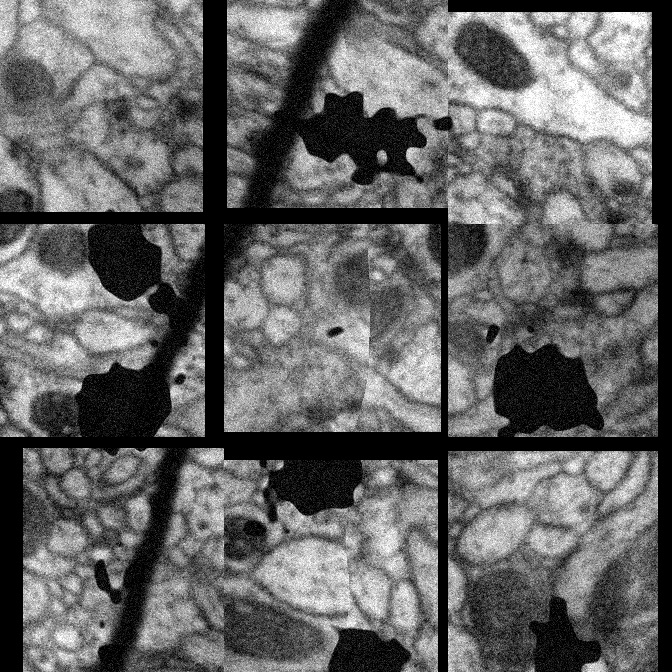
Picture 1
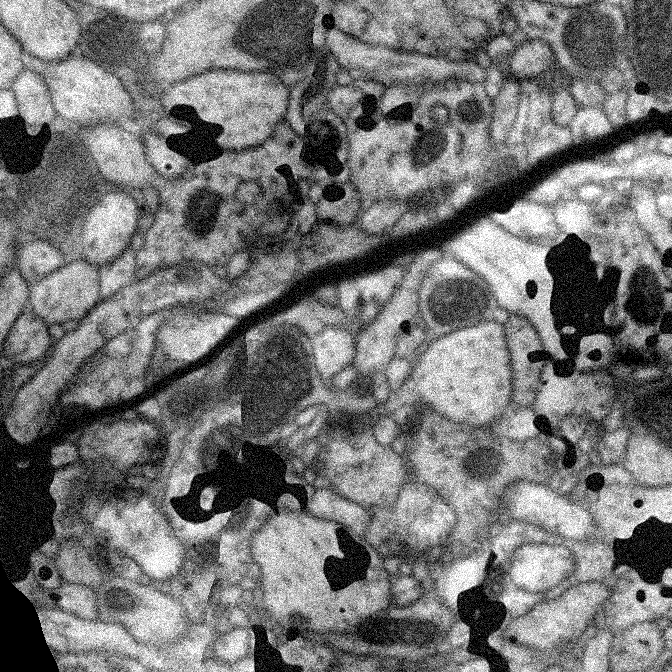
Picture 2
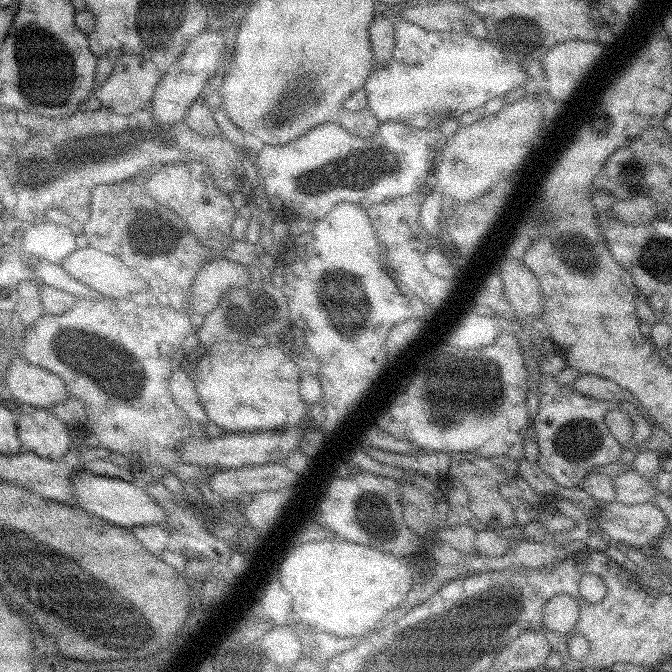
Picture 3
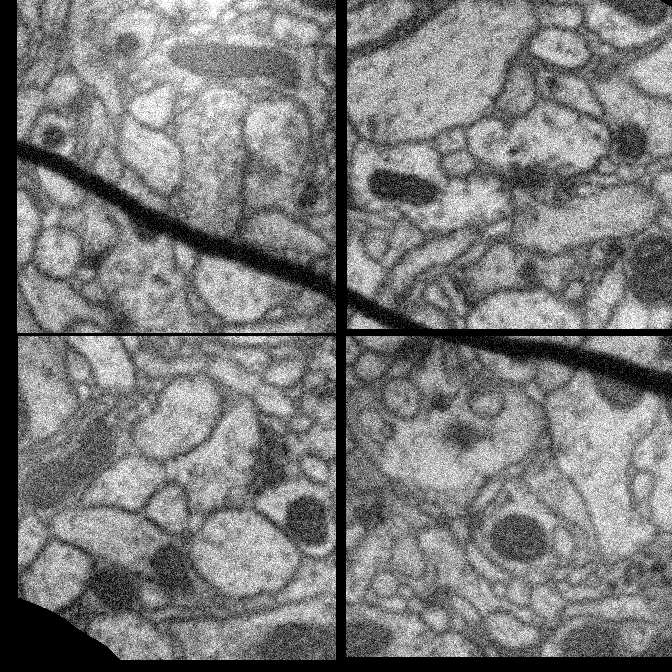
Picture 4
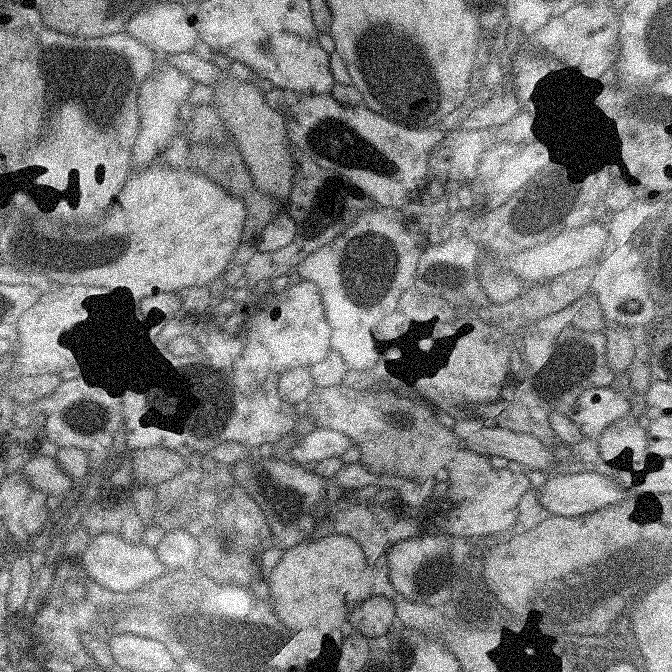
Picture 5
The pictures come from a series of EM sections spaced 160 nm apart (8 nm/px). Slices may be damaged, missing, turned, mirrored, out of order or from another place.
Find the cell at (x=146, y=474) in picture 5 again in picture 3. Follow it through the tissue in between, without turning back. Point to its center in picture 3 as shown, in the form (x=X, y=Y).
(x=480, y=479)

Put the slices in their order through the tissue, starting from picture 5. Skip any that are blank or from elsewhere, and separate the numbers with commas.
5, 3, 4, 1, 2

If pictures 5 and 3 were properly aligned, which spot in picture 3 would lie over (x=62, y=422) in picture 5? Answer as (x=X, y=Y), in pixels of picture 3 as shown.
(x=600, y=442)

